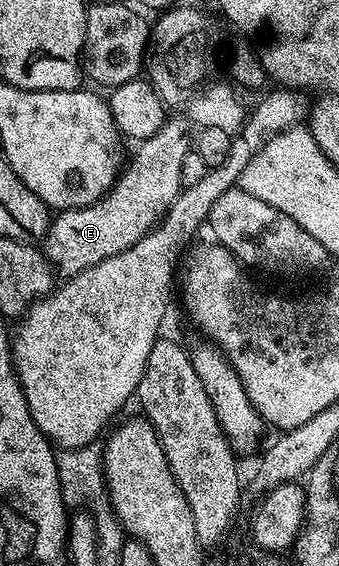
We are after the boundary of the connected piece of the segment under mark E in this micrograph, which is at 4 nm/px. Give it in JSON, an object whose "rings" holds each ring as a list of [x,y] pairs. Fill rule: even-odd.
{"rings":[[[170,119],[151,138],[136,145],[133,161],[120,173],[112,189],[86,208],[66,208],[50,219],[49,231],[43,237],[45,259],[62,277],[78,276],[83,270],[123,254],[153,231],[183,187],[183,158],[191,151],[191,132],[179,121]]]}

